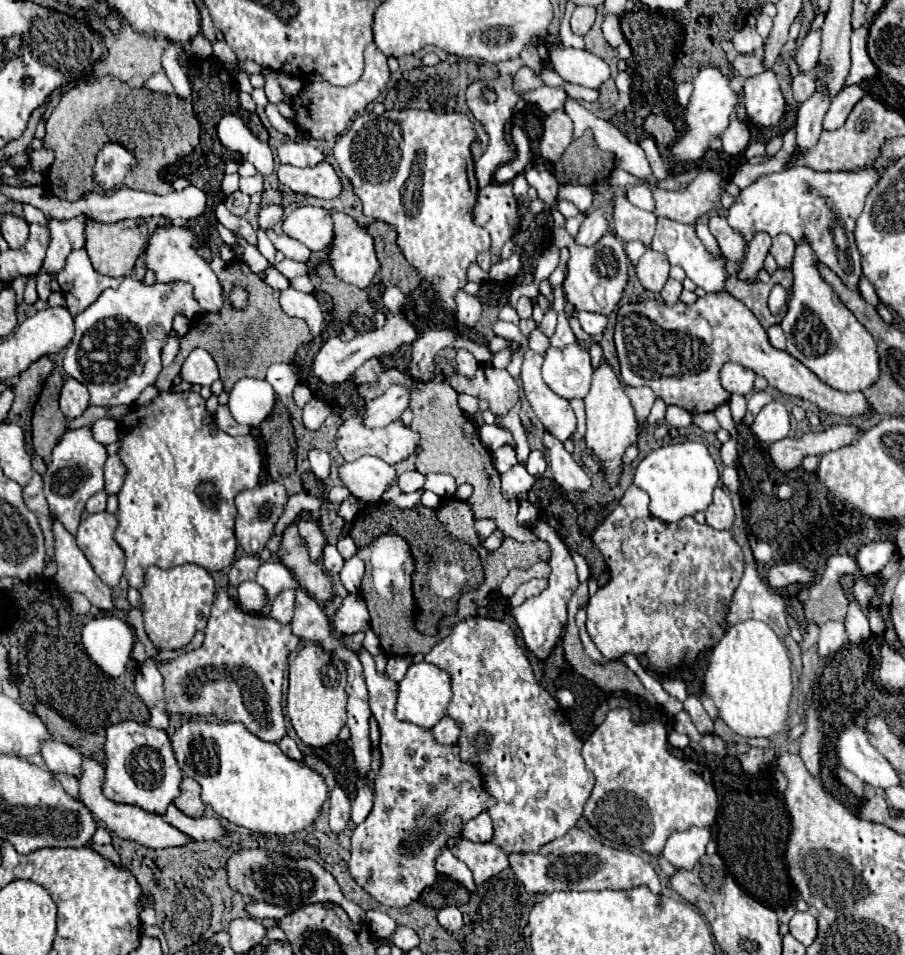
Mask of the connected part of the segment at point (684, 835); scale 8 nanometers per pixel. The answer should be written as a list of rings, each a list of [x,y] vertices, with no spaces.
[[[689,828],[685,832],[673,832],[665,844],[663,858],[677,870],[691,870],[701,856],[711,834],[707,828]]]

